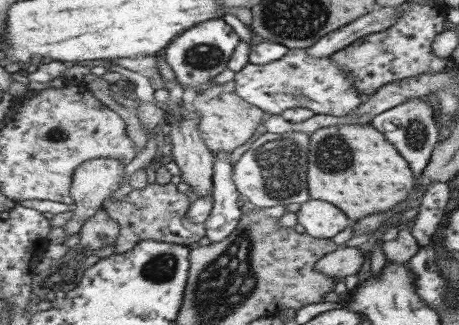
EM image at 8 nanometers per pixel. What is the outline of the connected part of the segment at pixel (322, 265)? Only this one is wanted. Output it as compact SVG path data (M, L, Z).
M341 247L336 252L323 256L315 264L315 271L343 279L345 276L353 276L361 272L365 262L367 262L367 252L363 252L361 248Z

